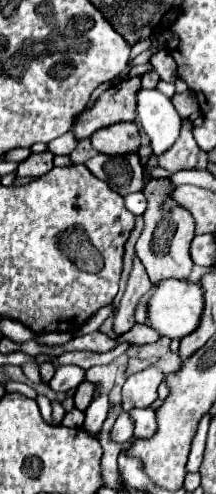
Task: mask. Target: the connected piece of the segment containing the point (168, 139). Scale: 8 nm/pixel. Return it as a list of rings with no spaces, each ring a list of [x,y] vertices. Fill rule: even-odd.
[[[138,90],[136,120],[148,134],[156,156],[166,152],[178,140],[182,118],[178,116],[170,98],[162,96],[158,90]]]

